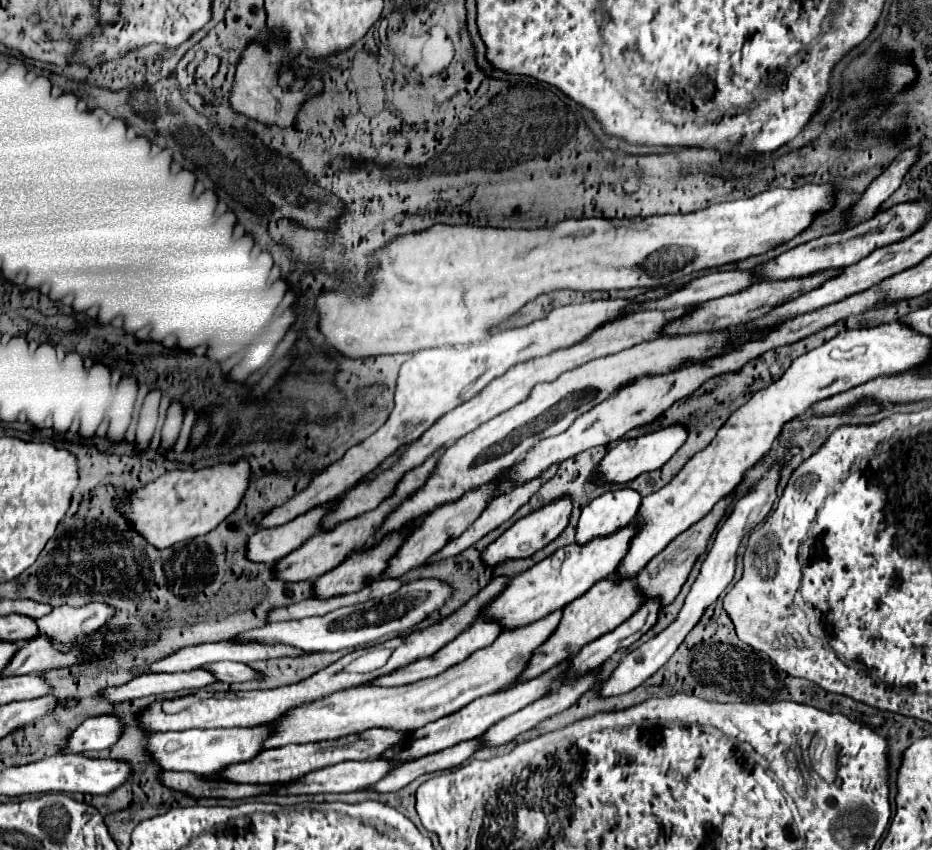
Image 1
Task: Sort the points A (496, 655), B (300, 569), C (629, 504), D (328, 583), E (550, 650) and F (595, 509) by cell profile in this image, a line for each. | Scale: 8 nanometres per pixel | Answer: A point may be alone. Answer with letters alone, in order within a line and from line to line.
A
B
C F
D
E

